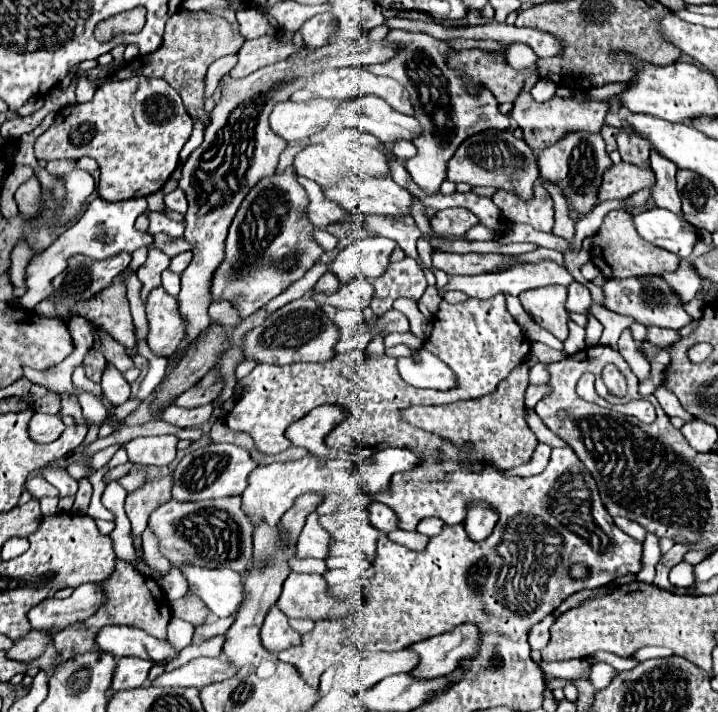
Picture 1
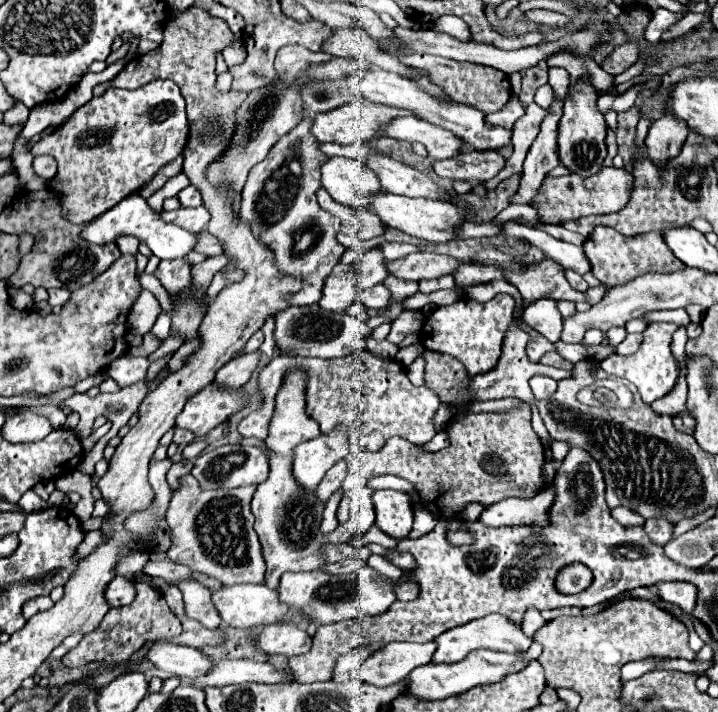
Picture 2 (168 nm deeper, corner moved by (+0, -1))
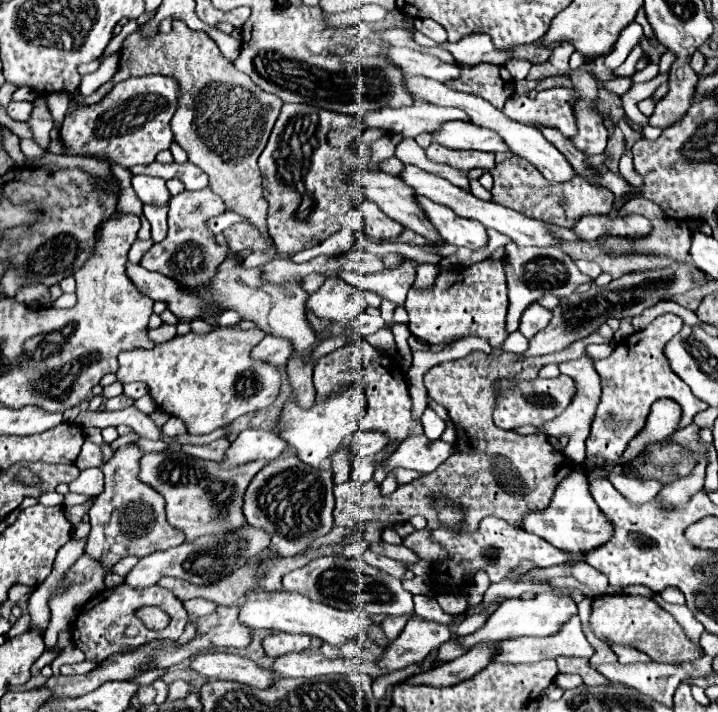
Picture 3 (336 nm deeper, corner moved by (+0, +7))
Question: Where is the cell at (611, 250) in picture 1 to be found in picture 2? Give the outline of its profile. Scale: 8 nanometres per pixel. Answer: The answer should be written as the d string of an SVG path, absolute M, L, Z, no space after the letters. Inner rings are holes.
M596 226L594 232L584 242L586 258L590 260L592 274L604 284L604 286L618 286L626 284L628 280L634 280L636 276L648 274L648 272L678 272L686 268L672 256L672 250L664 246L664 240L660 232L646 232L638 236L624 236L612 226Z

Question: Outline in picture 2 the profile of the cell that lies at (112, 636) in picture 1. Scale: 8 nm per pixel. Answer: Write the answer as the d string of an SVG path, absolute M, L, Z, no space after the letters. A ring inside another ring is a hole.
M160 640L150 642L150 648L146 650L146 660L156 668L182 678L202 676L212 666L210 660L198 648L160 642Z

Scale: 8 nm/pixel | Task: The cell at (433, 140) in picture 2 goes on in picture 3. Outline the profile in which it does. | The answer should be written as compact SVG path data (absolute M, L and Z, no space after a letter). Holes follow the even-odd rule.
M448 122L440 132L432 134L438 144L446 144L454 150L482 150L482 152L510 152L506 142L492 130L480 128L476 124Z

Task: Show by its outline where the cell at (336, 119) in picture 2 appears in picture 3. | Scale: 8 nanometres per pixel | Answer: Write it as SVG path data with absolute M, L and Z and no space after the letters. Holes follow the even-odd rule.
M416 100L408 108L382 108L364 114L368 128L380 128L384 132L396 132L406 138L416 138L422 132L436 132L444 122L462 120L470 122L468 114L460 108L442 108L436 104Z

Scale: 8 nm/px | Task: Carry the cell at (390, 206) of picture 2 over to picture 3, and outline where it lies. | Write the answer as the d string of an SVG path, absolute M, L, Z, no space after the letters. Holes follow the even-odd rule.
M418 196L418 204L424 208L426 216L436 226L436 230L440 232L444 242L454 244L454 246L464 246L470 250L480 250L488 244L486 228L480 222L460 218L450 208L436 204L422 196Z

